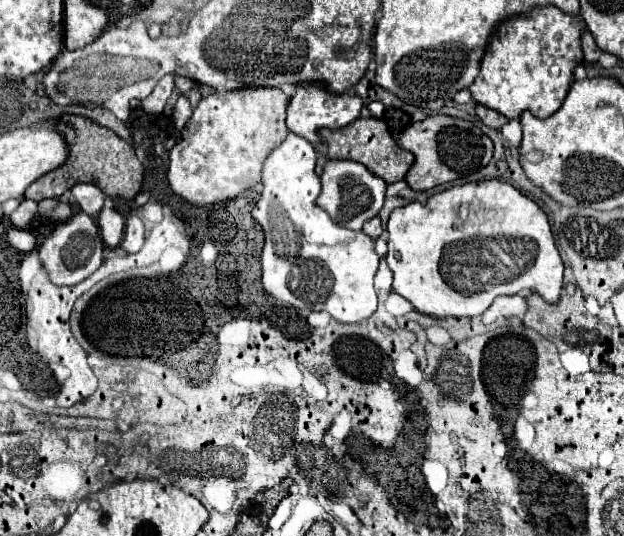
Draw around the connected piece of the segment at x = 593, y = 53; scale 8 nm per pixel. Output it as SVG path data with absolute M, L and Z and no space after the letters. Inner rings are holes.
M586 28L582 30L582 50L584 50L584 62L588 62L588 64L596 62L600 58L600 54L602 54L602 50L596 46L592 34Z

